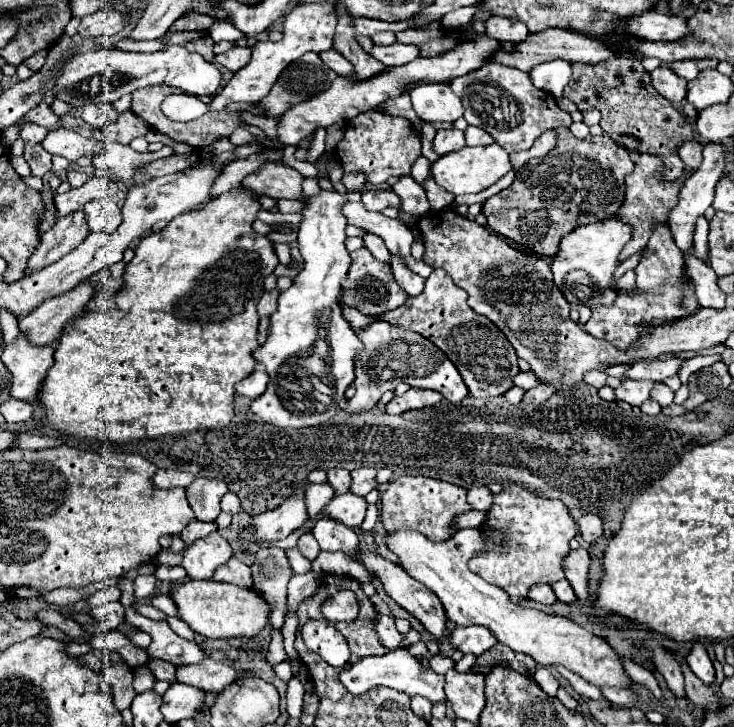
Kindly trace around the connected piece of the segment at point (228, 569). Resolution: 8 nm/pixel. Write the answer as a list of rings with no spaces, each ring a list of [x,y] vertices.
[[[232,557],[226,565],[218,567],[212,579],[214,579],[214,581],[232,583],[232,585],[238,585],[238,587],[246,587],[246,589],[252,587],[250,567],[248,567],[246,563],[242,563],[240,559],[236,559],[236,557]]]

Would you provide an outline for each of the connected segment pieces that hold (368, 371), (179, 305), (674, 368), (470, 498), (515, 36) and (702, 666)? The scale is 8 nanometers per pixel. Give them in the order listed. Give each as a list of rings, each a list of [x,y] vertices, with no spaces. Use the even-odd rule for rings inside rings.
[[[374,321],[366,329],[358,329],[356,335],[362,341],[364,349],[362,353],[358,353],[358,361],[354,361],[356,379],[352,385],[356,393],[348,401],[348,413],[360,413],[360,411],[372,409],[382,397],[382,393],[392,391],[400,381],[408,383],[410,387],[434,389],[454,403],[468,397],[468,389],[458,369],[436,345],[432,345],[432,341],[426,341],[420,333],[398,329],[388,321]]]
[[[232,189],[216,199],[210,199],[204,209],[200,211],[188,211],[184,215],[174,217],[162,231],[146,235],[138,247],[134,259],[126,265],[124,271],[124,289],[118,293],[118,297],[104,297],[104,293],[98,293],[90,303],[88,311],[74,317],[72,329],[62,337],[56,345],[54,353],[54,365],[48,369],[48,377],[42,385],[40,403],[46,409],[44,423],[52,429],[70,433],[74,437],[82,439],[96,439],[102,443],[110,441],[114,443],[130,442],[132,439],[160,439],[164,435],[186,435],[192,431],[206,431],[206,429],[222,429],[230,423],[234,417],[234,385],[248,377],[254,371],[254,357],[252,351],[258,347],[258,313],[256,303],[264,293],[264,277],[272,273],[278,265],[276,253],[268,237],[258,235],[252,229],[252,221],[256,219],[256,213],[260,211],[260,203],[256,201],[256,193],[250,189]]]
[[[672,357],[668,361],[634,361],[628,371],[626,379],[646,379],[646,381],[664,381],[678,373],[678,367],[684,361]]]
[[[474,485],[474,487],[468,487],[466,501],[472,505],[472,509],[488,511],[490,509],[490,501],[492,501],[492,493],[482,485]]]
[[[490,17],[486,21],[486,35],[502,43],[520,43],[528,37],[526,25],[522,21],[510,21],[510,17]]]
[[[694,643],[692,651],[688,653],[688,659],[686,659],[688,667],[692,669],[692,673],[706,685],[712,685],[714,683],[714,667],[712,667],[712,661],[706,653],[706,649],[700,645],[700,643]]]

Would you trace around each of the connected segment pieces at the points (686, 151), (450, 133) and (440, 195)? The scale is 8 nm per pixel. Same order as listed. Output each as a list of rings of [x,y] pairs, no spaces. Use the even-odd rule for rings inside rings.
[[[688,141],[686,145],[682,145],[682,147],[678,149],[678,155],[680,155],[680,159],[686,163],[686,173],[690,175],[690,173],[694,173],[694,169],[698,169],[700,163],[702,163],[702,145]]]
[[[438,129],[436,137],[434,137],[434,151],[438,155],[446,155],[450,151],[458,151],[462,149],[464,143],[464,133],[458,129]]]
[[[430,175],[424,181],[424,189],[426,189],[426,195],[428,195],[430,207],[436,209],[436,211],[446,209],[454,201],[454,193],[446,193],[446,189],[442,189],[440,185],[436,185],[436,181]]]

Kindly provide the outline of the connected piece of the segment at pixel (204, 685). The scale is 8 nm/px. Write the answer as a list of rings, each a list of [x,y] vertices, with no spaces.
[[[206,659],[206,661],[194,663],[194,665],[182,665],[182,667],[176,667],[176,681],[184,683],[184,685],[200,687],[214,697],[226,685],[234,683],[236,673],[242,669],[238,661],[230,661],[230,663],[232,665]]]

